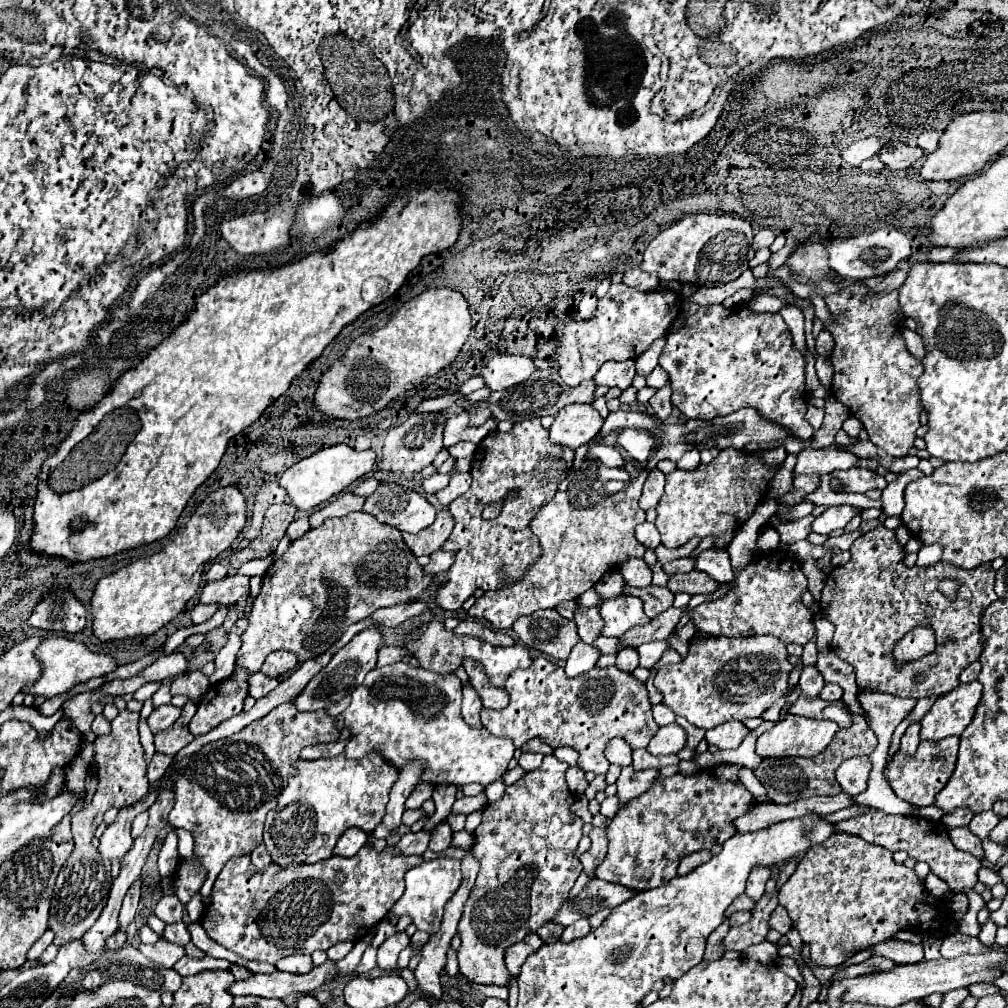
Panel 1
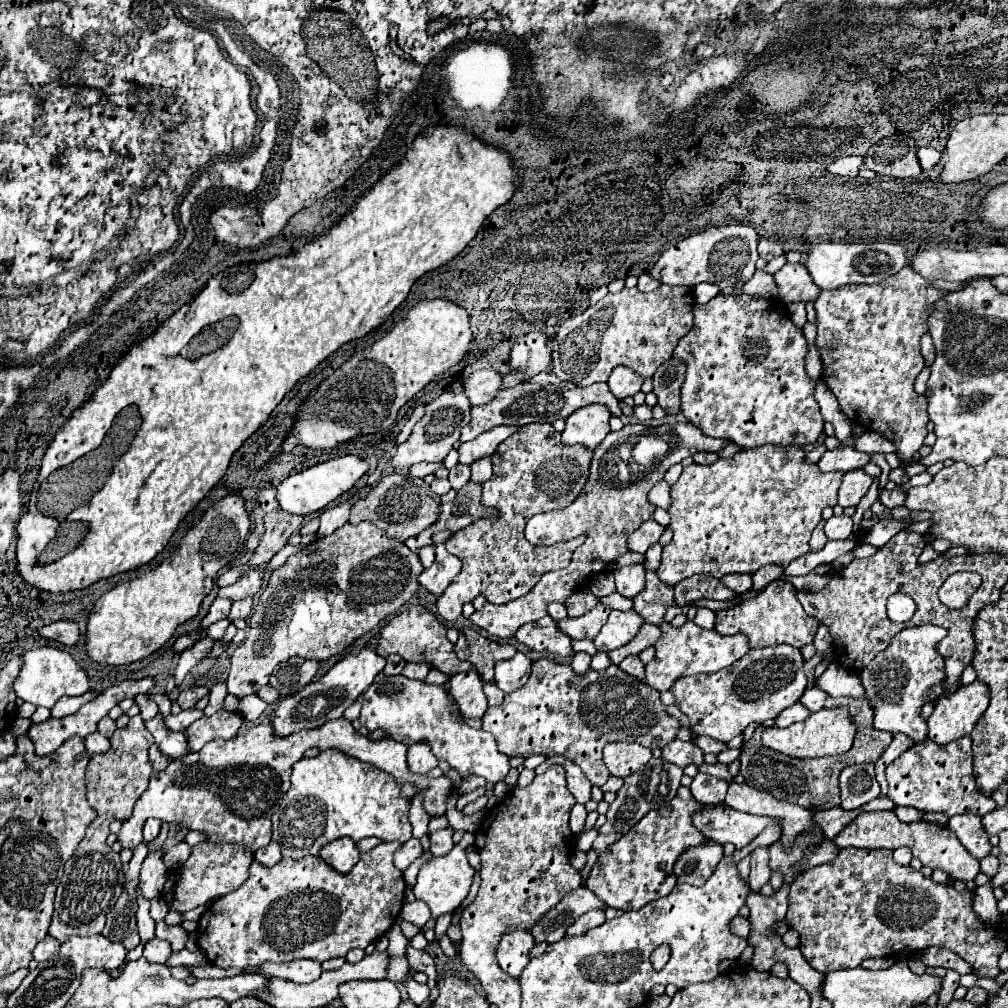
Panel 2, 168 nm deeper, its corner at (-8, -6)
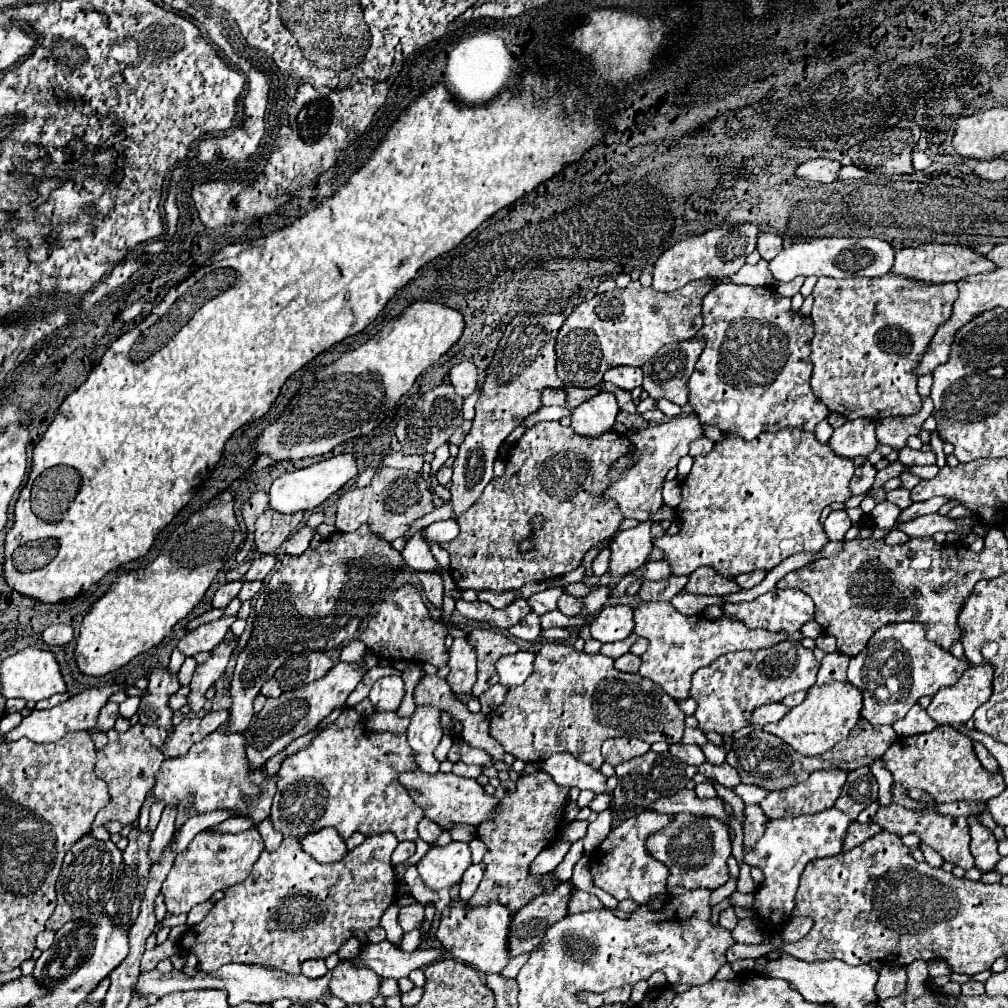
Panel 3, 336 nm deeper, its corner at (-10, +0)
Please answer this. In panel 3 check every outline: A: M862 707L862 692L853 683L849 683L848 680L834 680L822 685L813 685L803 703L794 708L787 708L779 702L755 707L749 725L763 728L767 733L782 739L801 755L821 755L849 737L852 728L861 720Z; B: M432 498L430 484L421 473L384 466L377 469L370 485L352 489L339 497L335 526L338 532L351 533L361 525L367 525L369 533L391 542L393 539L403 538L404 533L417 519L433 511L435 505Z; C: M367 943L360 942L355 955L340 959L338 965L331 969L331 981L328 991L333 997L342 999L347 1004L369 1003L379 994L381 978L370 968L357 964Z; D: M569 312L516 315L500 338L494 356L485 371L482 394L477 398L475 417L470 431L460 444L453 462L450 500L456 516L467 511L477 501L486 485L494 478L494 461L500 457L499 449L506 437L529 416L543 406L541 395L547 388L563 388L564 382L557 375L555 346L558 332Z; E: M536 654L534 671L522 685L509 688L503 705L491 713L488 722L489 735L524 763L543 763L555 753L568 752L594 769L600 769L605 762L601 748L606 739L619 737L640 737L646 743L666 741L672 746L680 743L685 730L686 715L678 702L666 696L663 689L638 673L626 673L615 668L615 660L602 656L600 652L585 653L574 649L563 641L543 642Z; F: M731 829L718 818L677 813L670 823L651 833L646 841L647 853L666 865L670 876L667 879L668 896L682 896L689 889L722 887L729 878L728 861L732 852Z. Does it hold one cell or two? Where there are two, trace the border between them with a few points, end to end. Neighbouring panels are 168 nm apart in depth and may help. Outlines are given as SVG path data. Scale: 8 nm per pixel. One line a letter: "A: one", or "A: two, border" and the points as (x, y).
A: two, border (789, 708), (784, 716), (776, 721), (767, 723), (763, 728)
B: one
C: one
D: one
E: one
F: one

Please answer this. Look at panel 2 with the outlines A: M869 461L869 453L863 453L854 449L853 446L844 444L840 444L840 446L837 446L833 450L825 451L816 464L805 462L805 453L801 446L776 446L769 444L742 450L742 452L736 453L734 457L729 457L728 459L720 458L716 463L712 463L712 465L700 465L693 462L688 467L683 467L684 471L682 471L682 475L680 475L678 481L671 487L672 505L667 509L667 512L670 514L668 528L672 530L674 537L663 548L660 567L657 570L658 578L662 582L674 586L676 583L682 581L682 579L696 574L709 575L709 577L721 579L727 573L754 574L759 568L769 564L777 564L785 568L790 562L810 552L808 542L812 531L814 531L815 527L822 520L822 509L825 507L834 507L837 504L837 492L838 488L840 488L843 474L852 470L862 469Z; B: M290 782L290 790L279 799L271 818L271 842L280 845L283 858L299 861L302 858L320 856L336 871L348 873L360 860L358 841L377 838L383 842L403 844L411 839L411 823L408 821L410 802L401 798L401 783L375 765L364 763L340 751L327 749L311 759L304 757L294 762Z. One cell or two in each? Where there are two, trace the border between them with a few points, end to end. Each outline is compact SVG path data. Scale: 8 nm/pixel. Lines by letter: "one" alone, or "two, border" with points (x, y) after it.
A: two, border (815, 464), (821, 472), (838, 470), (842, 474)
B: two, border (356, 842), (350, 837), (337, 838), (330, 842), (319, 853), (320, 855)

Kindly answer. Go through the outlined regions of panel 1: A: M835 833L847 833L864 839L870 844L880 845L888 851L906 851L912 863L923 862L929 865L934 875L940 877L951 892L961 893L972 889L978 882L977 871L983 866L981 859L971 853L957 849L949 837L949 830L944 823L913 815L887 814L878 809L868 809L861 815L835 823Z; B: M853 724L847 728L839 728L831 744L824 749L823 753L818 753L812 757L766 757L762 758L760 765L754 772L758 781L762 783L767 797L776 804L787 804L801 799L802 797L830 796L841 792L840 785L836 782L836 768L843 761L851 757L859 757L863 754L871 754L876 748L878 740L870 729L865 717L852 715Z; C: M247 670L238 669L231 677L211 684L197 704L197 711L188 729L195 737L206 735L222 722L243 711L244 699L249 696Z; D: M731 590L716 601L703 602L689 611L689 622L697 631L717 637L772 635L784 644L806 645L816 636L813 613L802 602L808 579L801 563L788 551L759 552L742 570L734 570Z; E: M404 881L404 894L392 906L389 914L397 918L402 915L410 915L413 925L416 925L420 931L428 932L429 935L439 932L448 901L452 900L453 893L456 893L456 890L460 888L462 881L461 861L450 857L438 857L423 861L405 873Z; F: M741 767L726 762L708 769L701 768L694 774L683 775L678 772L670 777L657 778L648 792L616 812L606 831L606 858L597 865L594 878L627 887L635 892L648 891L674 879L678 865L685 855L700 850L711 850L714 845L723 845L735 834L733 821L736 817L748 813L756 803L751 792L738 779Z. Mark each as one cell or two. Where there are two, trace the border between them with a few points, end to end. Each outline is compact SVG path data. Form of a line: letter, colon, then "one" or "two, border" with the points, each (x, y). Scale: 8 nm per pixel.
A: one
B: one
C: one
D: one
E: one
F: one

